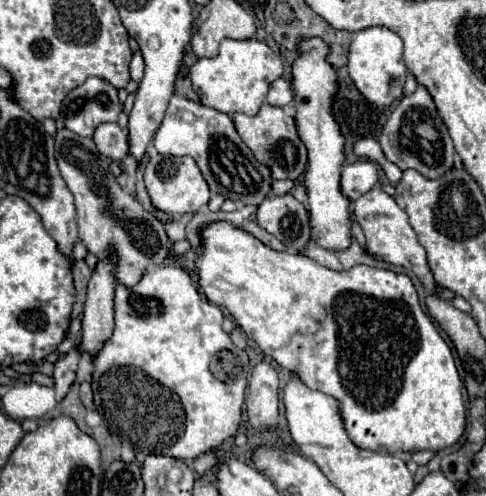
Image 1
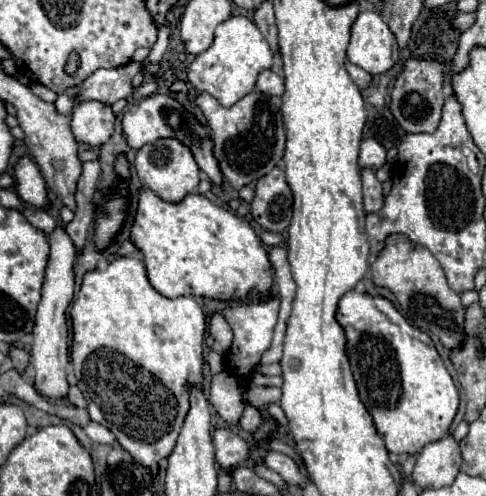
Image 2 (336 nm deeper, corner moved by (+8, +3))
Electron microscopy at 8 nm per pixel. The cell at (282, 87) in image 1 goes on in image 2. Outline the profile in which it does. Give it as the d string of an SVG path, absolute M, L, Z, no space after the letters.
M262 70L256 82L256 90L266 96L280 96L284 92L284 80L274 70Z

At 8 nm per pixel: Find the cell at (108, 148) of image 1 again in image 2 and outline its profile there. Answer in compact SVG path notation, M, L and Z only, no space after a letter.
M90 100L74 108L70 116L70 126L78 142L88 144L90 148L100 148L104 142L110 140L114 132L114 120L116 118L110 106Z

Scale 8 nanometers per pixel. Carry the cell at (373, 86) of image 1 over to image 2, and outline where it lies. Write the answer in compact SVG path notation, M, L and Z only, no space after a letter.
M364 10L352 24L348 60L372 76L388 72L398 62L400 50L388 24L378 12Z

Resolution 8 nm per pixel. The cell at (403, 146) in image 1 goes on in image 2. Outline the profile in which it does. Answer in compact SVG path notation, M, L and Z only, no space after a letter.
M408 60L404 72L396 78L390 110L406 132L434 132L438 128L444 106L444 64L436 60Z

